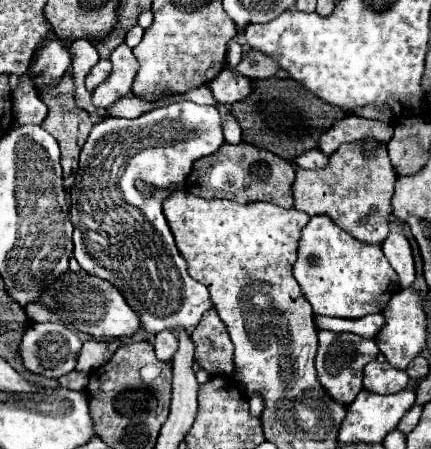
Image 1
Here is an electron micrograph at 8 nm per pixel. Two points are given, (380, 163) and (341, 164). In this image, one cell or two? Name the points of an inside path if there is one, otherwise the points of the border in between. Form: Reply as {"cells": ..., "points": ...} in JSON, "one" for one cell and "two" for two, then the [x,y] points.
{"cells":"one","points":[[358,177],[338,172]]}

